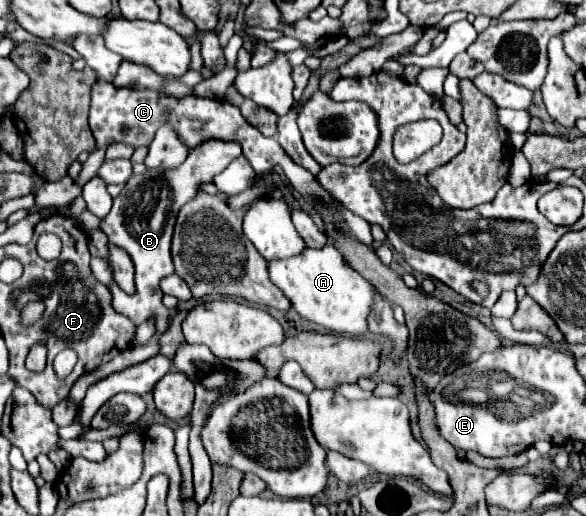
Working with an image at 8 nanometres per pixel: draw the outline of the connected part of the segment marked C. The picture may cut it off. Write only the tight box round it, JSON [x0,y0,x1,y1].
[75,81,373,247]

